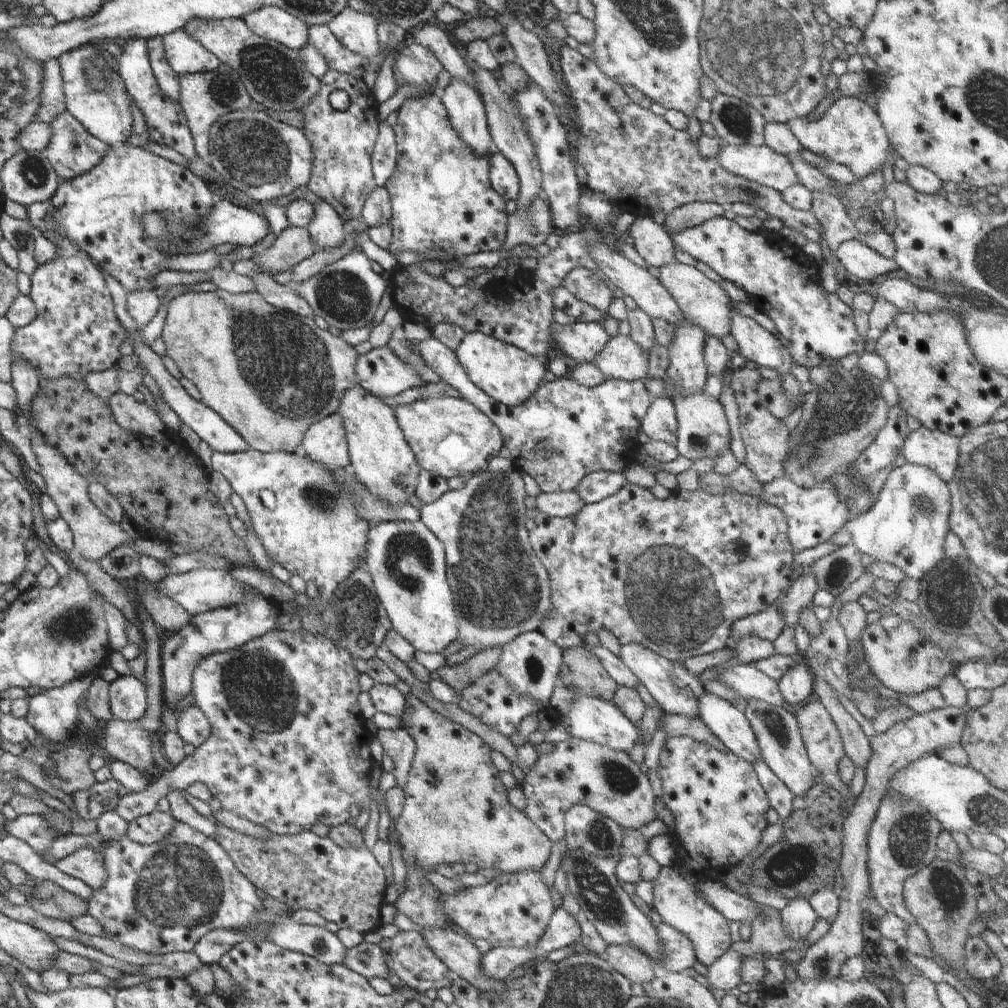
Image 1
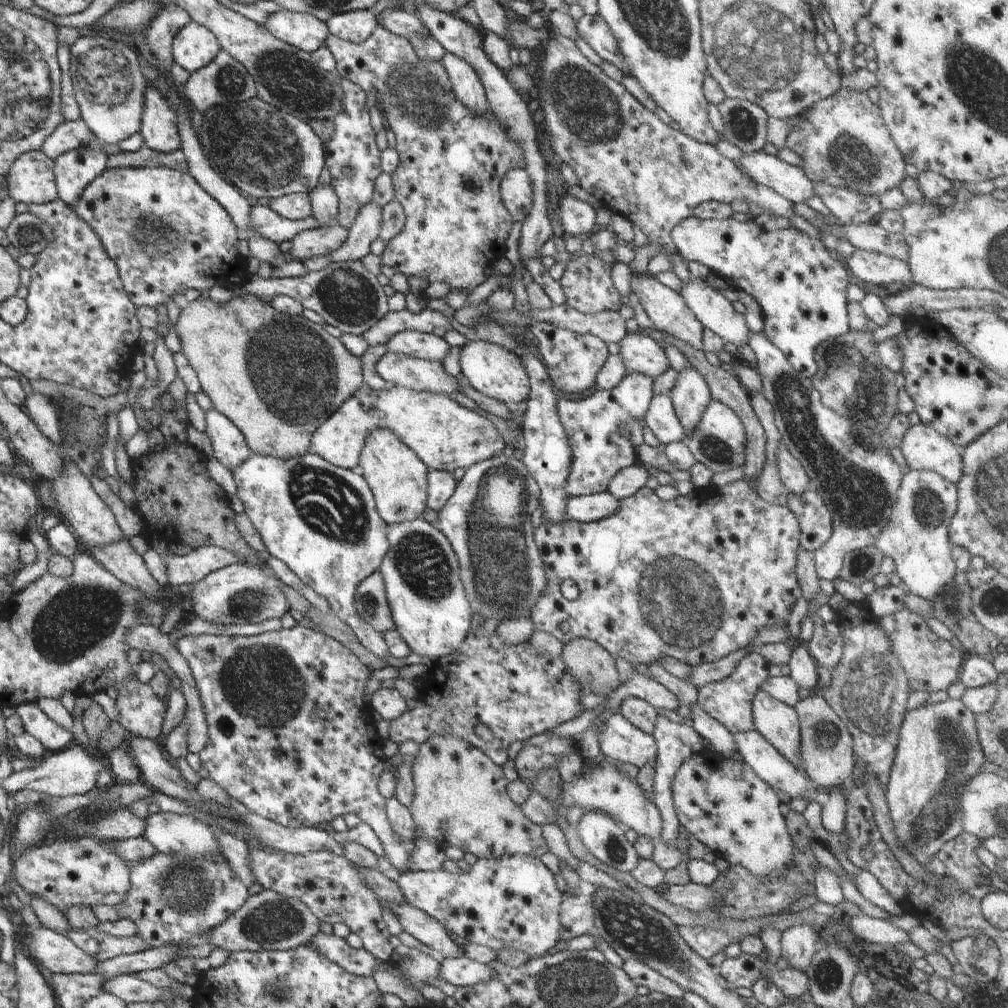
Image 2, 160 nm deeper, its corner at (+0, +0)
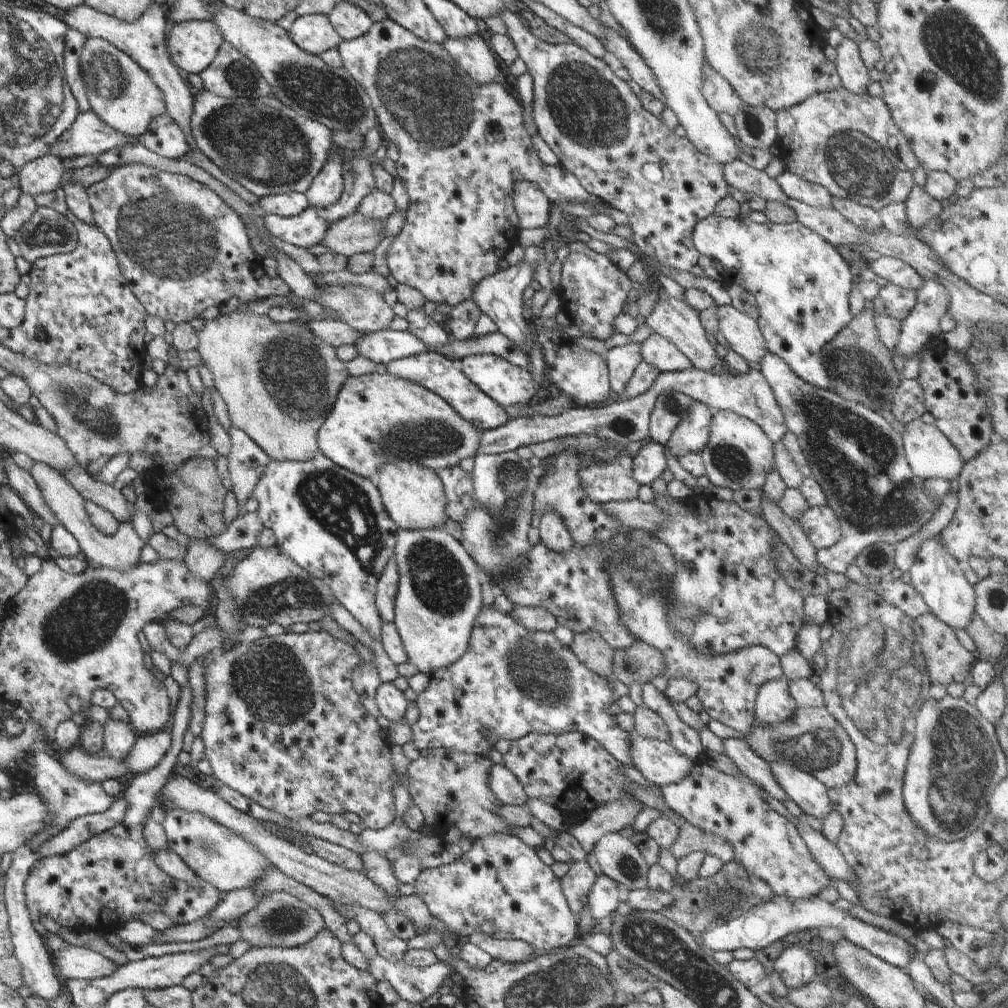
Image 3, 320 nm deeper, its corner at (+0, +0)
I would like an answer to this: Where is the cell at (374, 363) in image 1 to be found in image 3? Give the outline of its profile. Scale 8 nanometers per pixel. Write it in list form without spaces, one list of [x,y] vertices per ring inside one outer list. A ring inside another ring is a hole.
[[[424,351],[416,356],[404,357],[388,364],[381,369],[388,371],[394,376],[415,382],[438,396],[441,396],[450,406],[470,422],[472,427],[479,431],[489,431],[502,426],[509,421],[508,413],[503,406],[494,402],[487,394],[484,394],[467,376],[453,365],[450,359],[434,351]]]

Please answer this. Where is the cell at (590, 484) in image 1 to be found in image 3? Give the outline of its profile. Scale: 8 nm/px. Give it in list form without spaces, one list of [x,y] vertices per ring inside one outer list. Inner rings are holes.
[[[654,441],[643,445],[632,463],[634,478],[641,485],[650,485],[653,480],[660,478],[660,474],[666,469],[664,446]]]

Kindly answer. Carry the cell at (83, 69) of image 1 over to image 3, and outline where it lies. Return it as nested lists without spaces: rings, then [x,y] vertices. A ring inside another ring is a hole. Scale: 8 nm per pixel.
[[[87,38],[79,63],[91,110],[119,133],[139,137],[156,117],[167,113],[164,95],[151,74],[107,40]]]

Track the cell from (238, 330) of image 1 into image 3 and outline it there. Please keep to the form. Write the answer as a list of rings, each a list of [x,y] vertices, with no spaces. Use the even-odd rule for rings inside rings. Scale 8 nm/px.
[[[234,311],[227,316],[218,315],[212,321],[206,321],[202,330],[197,331],[199,336],[199,347],[196,349],[206,367],[208,367],[214,378],[214,390],[223,398],[226,403],[226,408],[229,417],[232,421],[232,426],[238,427],[242,432],[245,432],[270,458],[275,461],[309,461],[320,452],[317,443],[317,432],[320,430],[326,417],[333,409],[337,399],[338,391],[341,389],[343,382],[347,379],[348,371],[346,370],[345,362],[342,362],[336,354],[335,348],[332,345],[321,341],[311,330],[308,330],[306,322],[298,325],[293,323],[275,323],[266,315],[251,315],[244,311]]]

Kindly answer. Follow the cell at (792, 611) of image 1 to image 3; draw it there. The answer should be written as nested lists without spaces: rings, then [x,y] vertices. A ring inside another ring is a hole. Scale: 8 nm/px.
[[[766,353],[763,356],[760,364],[757,365],[759,371],[766,377],[768,384],[772,387],[774,391],[774,396],[782,409],[782,414],[786,419],[786,424],[790,432],[794,432],[794,436],[798,438],[800,443],[800,448],[804,456],[806,456],[807,461],[809,462],[811,471],[813,472],[812,478],[822,487],[823,493],[827,498],[828,506],[836,513],[839,523],[841,524],[841,539],[833,546],[827,549],[817,549],[816,558],[817,564],[821,570],[832,571],[835,573],[845,574],[846,568],[854,562],[854,559],[866,548],[867,546],[876,544],[876,543],[888,543],[891,545],[897,545],[899,542],[902,542],[905,538],[920,532],[932,518],[934,514],[938,512],[938,509],[942,505],[940,501],[935,501],[934,497],[931,497],[924,489],[925,480],[922,477],[919,477],[913,470],[910,468],[907,454],[904,450],[903,437],[900,433],[893,428],[890,423],[880,412],[872,411],[864,405],[857,403],[856,401],[847,401],[846,399],[838,396],[832,391],[827,391],[824,389],[816,388],[807,382],[804,382],[801,378],[798,378],[792,370],[790,370],[789,364],[781,359],[779,356],[776,356],[772,353]]]

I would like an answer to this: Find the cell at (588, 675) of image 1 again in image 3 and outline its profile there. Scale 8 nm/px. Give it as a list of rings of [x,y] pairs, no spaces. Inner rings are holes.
[[[587,630],[574,635],[569,649],[593,673],[599,677],[612,680],[614,649],[599,636],[595,630]]]

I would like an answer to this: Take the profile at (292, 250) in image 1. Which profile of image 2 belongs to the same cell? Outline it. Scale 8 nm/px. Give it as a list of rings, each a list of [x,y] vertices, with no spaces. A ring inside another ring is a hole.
[[[336,224],[301,232],[290,241],[293,245],[288,254],[301,262],[310,257],[329,255],[346,242],[348,231]]]

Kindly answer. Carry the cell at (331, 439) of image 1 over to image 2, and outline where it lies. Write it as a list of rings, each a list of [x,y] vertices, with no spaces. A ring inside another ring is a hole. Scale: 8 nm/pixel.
[[[363,384],[311,436],[309,452],[320,455],[335,467],[352,469],[359,465],[368,432],[378,428],[392,430],[429,469],[451,473],[456,468],[467,469],[476,462],[495,457],[505,447],[492,422],[442,393],[416,392],[390,384],[377,391]]]

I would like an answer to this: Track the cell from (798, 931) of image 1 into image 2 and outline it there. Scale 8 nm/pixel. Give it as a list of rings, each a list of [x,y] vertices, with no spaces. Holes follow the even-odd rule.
[[[815,926],[788,927],[781,938],[781,956],[784,957],[790,967],[805,972],[810,966],[810,961],[817,953]]]

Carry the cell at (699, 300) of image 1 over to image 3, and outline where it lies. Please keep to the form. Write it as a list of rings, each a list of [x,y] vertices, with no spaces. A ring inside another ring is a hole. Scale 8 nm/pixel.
[[[720,305],[717,307],[719,331],[725,336],[730,348],[736,351],[742,358],[745,358],[748,364],[752,366],[760,364],[763,356],[767,353],[767,348],[758,323],[746,315],[746,313],[738,311],[734,305]]]

